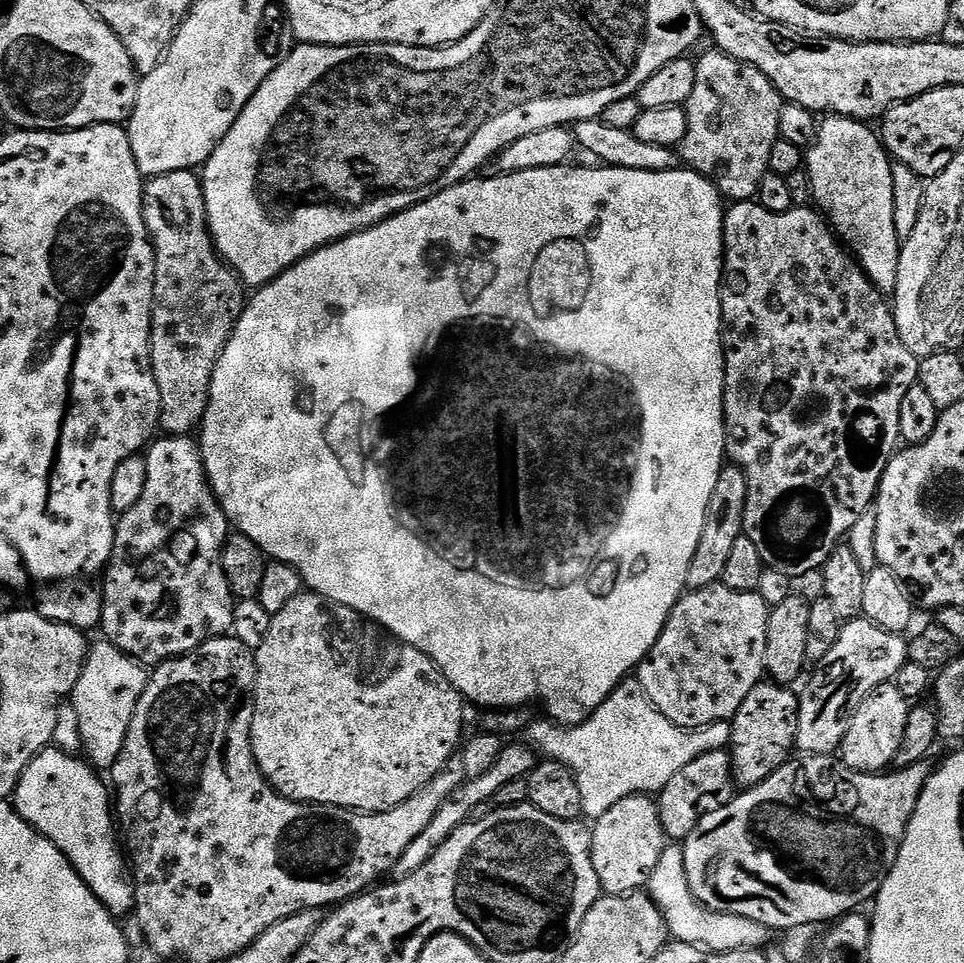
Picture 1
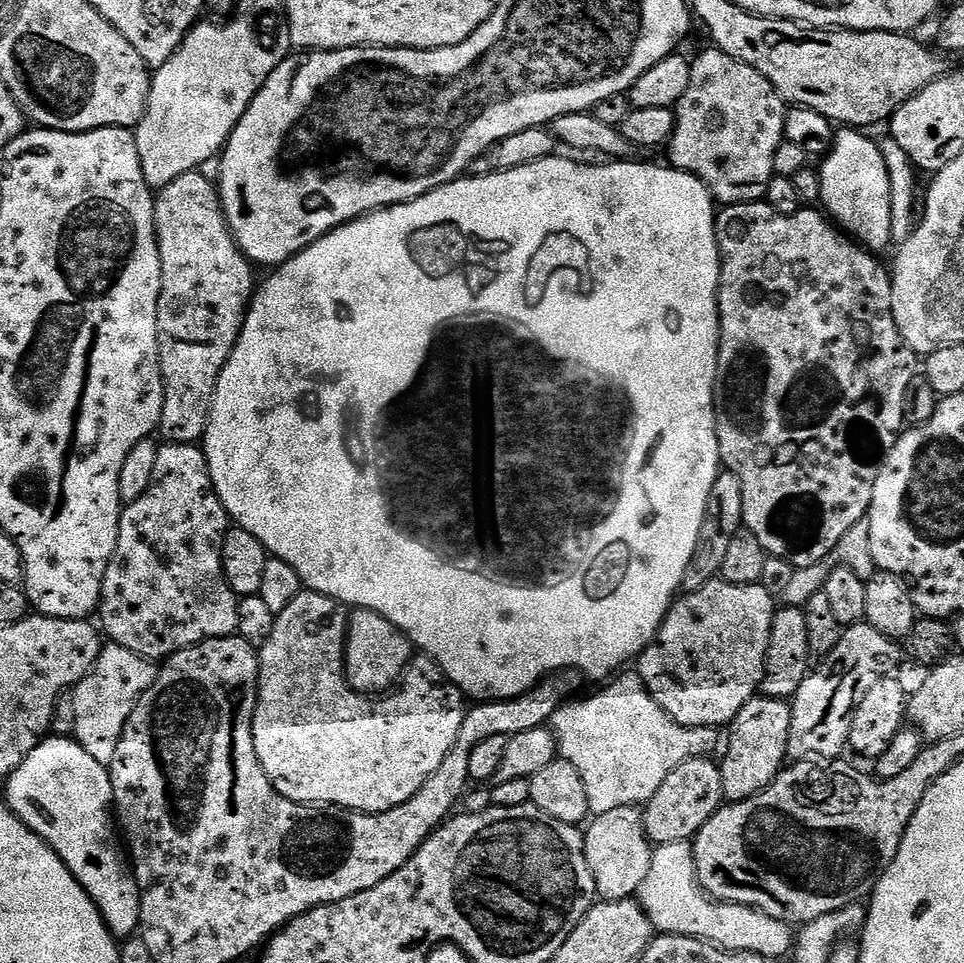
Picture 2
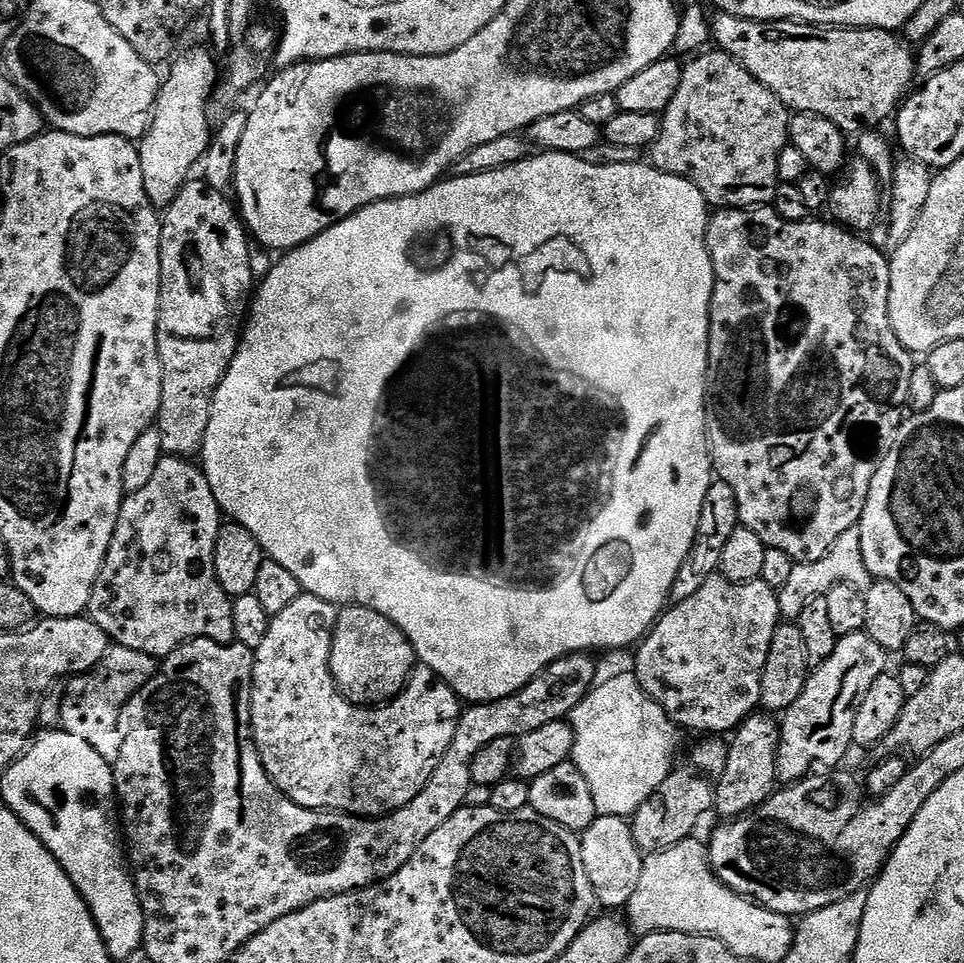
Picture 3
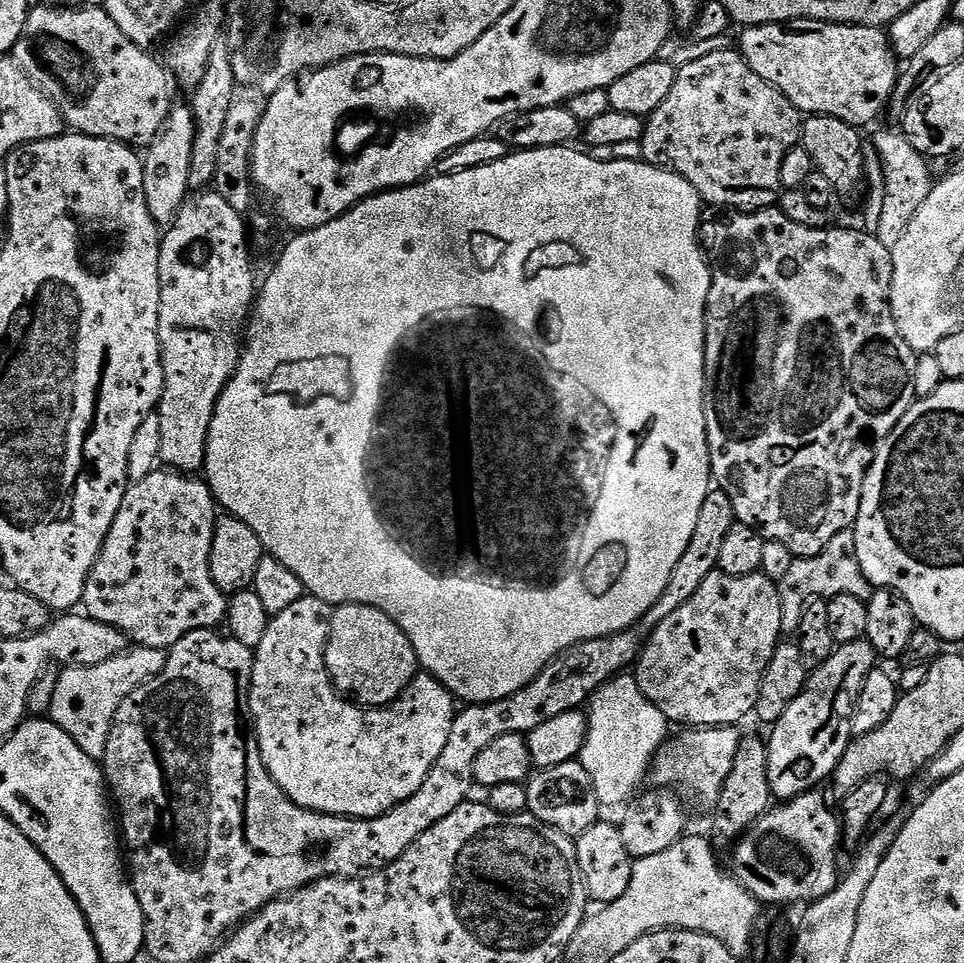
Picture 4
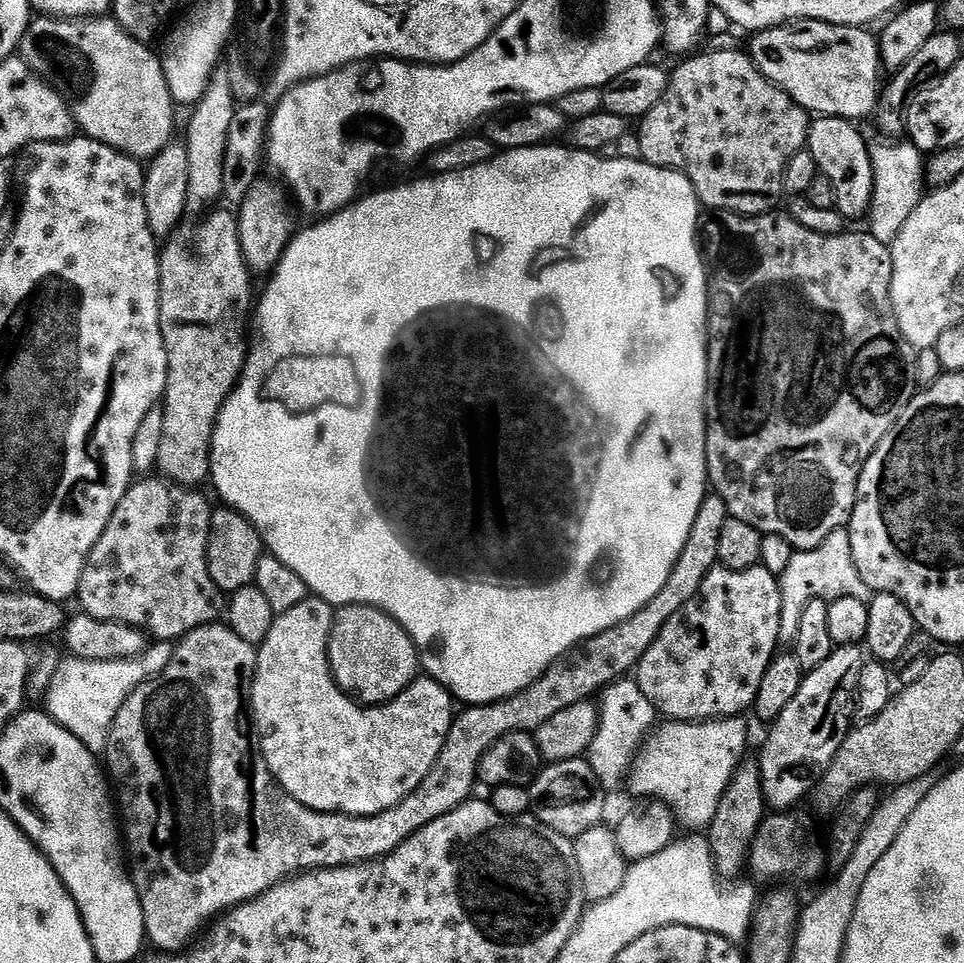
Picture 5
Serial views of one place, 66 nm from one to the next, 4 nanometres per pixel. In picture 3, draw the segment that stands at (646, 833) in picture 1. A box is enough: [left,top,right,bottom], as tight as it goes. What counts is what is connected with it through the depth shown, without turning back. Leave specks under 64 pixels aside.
[580,816,645,910]

